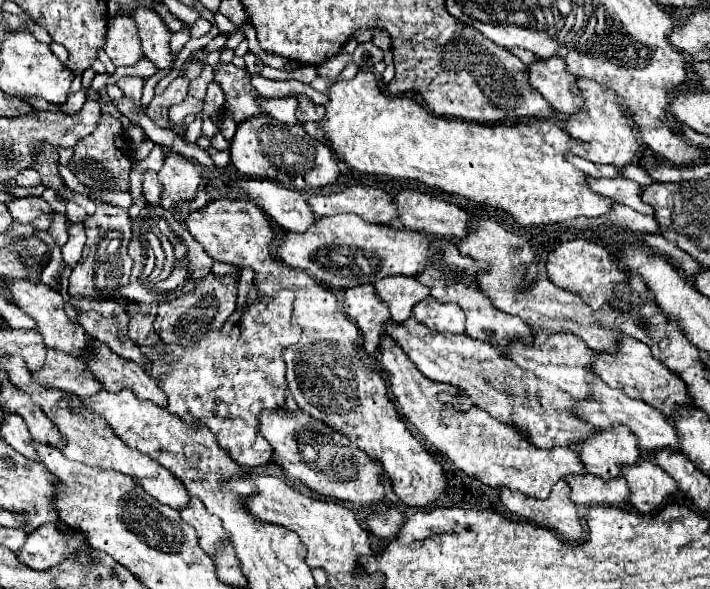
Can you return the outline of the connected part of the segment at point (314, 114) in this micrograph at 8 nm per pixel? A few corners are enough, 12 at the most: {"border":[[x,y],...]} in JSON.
{"border":[[298,96],[298,120],[310,122],[324,116],[324,108]]}

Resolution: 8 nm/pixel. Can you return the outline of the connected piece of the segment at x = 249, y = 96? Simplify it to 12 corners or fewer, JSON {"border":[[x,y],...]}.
{"border":[[234,64],[214,66],[216,82],[236,122],[262,110],[246,70]]}

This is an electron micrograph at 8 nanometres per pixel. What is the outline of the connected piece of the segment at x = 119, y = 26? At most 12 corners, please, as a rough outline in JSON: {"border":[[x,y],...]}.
{"border":[[130,16],[108,20],[104,52],[114,66],[142,58]]}

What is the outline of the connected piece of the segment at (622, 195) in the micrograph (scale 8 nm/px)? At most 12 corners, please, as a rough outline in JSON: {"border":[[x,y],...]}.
{"border":[[588,178],[588,186],[640,214],[654,216],[642,186],[626,178]]}

